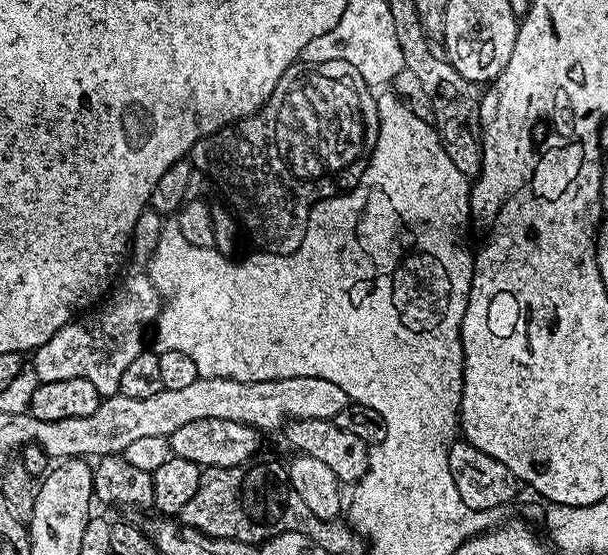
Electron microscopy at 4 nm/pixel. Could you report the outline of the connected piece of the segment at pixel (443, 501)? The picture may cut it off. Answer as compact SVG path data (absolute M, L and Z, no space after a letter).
M385 93L377 95L379 129L374 138L377 140L373 143L373 155L371 151L360 181L349 191L324 199L322 203L315 204L309 210L309 220L303 233L303 245L299 245L294 253L285 255L255 251L251 253L253 263L249 263L246 258L239 259L236 263L235 260L220 255L216 246L191 245L191 241L183 237L176 222L169 221L161 228L159 241L155 245L153 256L149 258L147 268L151 281L163 296L163 306L155 320L155 328L157 327L155 347L158 352L187 353L187 357L195 361L198 376L203 379L235 379L250 383L251 380L323 377L323 381L339 385L339 389L343 389L343 393L347 393L347 397L354 404L375 409L375 413L383 417L389 439L381 438L380 443L370 450L369 468L360 483L352 488L353 500L350 503L348 500L347 503L347 515L349 511L347 519L353 530L365 527L369 535L373 535L373 531L385 531L385 523L389 523L385 515L397 515L397 507L401 507L401 519L405 519L405 527L413 527L413 523L417 523L417 519L409 519L409 515L433 515L433 511L441 511L441 515L445 515L445 523L449 523L449 519L457 519L457 511L461 511L461 515L469 515L471 511L471 508L463 505L463 497L459 497L459 489L455 489L455 481L449 468L449 448L459 435L461 382L465 368L461 322L469 300L475 258L474 248L472 246L469 248L471 183L466 175L455 169L451 157L447 157L433 124L419 121L419 117L415 117L415 113L411 113L411 109L407 109L407 105L396 95L383 94Z

